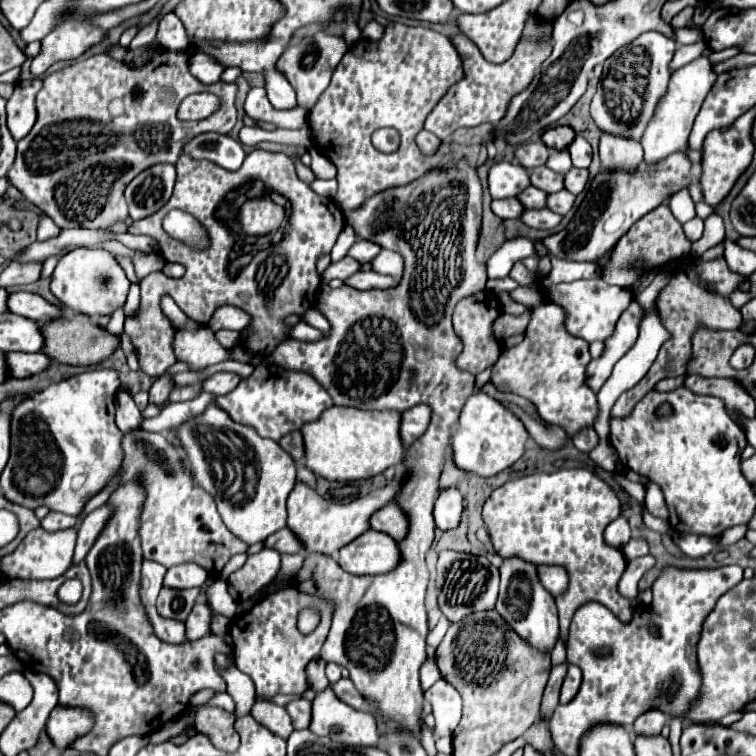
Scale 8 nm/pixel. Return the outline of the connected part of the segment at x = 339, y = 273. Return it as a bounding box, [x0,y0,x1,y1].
[322,257,360,281]

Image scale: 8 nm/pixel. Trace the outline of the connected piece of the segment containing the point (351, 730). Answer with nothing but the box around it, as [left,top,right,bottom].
[310,689,380,747]

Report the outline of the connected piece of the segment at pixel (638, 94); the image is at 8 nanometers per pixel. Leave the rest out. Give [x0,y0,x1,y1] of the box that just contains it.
[590,31,676,141]

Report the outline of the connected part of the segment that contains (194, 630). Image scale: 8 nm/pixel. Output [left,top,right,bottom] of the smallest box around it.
[186,599,212,641]

